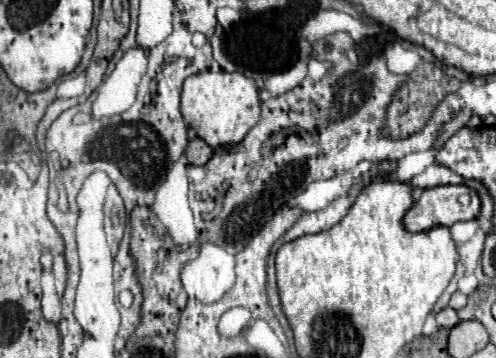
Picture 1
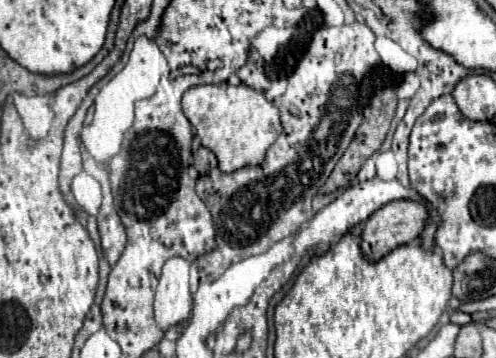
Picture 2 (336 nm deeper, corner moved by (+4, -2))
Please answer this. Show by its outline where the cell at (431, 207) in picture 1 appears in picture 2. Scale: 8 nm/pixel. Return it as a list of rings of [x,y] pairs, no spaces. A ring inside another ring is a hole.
[[[396,200],[392,204],[386,204],[384,208],[376,210],[364,224],[362,228],[362,252],[368,260],[376,262],[380,260],[384,254],[388,254],[390,250],[394,250],[396,246],[402,246],[402,244],[408,244],[408,242],[414,242],[426,222],[428,222],[428,206],[424,202],[414,202],[414,200]]]

